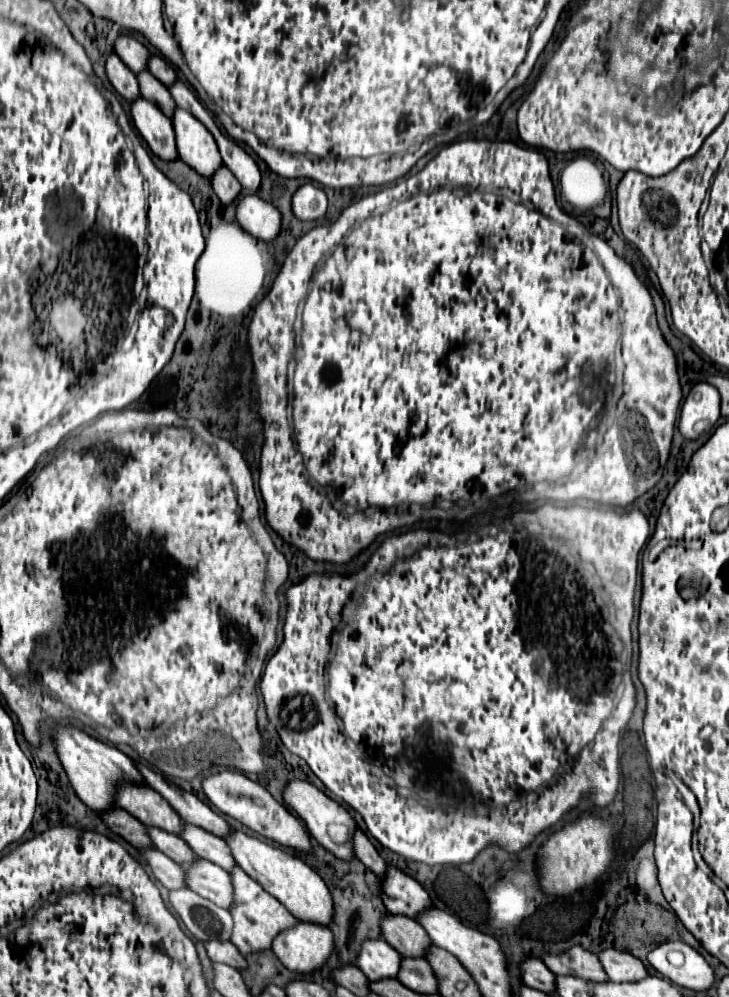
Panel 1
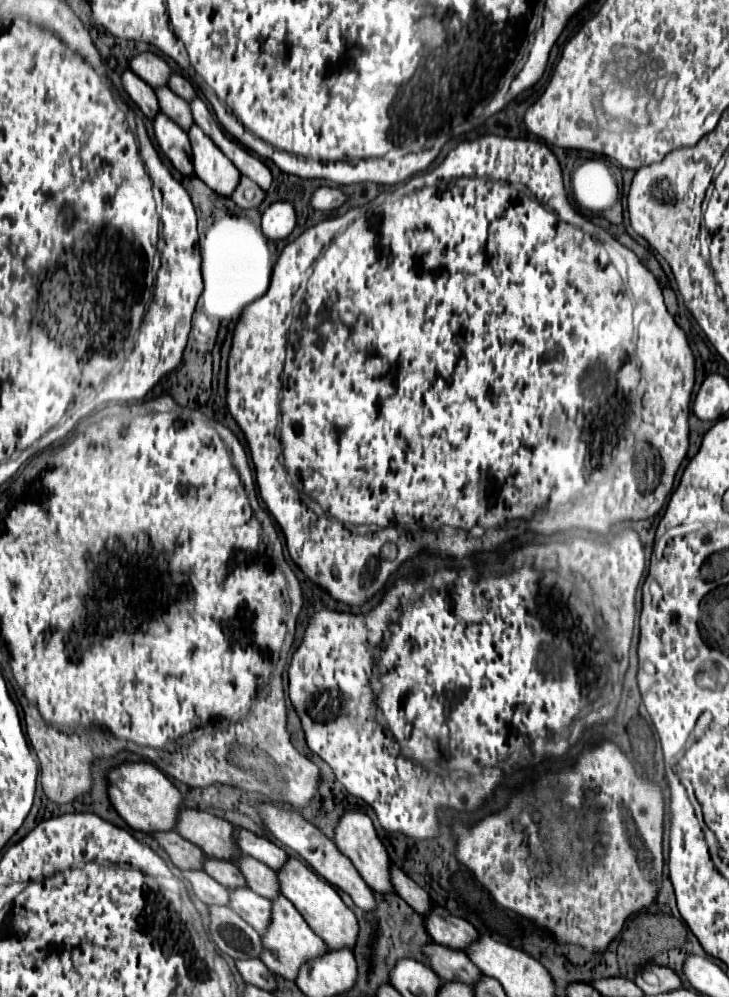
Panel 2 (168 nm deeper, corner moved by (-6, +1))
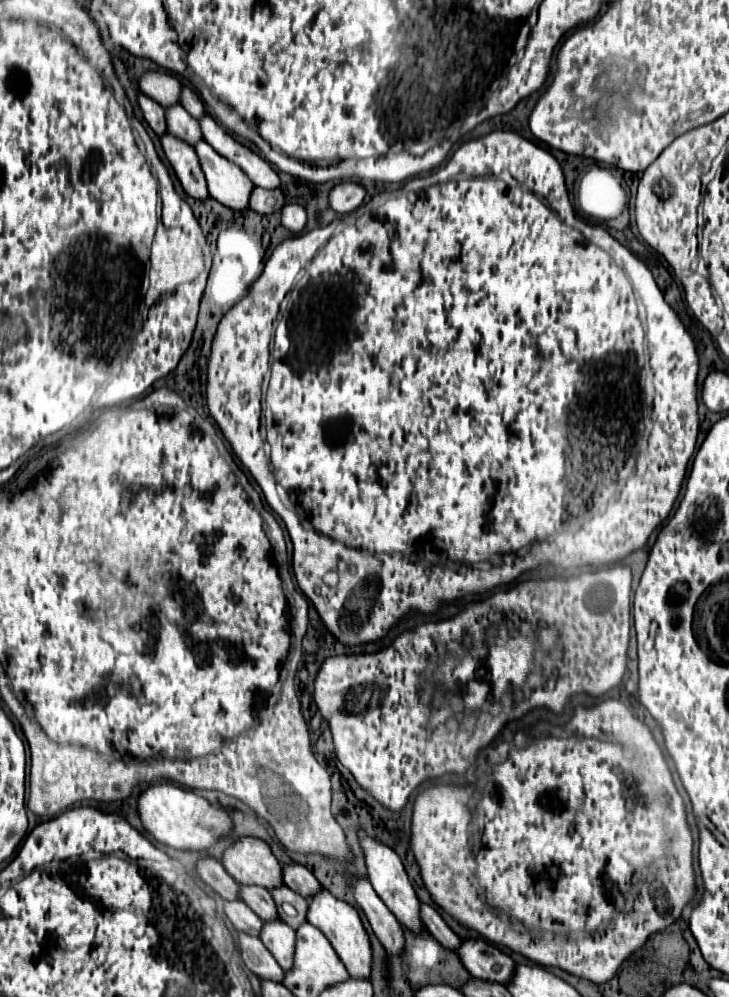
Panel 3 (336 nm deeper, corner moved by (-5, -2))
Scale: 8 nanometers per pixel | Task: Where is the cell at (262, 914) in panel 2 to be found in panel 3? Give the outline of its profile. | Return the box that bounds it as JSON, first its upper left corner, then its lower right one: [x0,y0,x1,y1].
[261,921,295,969]

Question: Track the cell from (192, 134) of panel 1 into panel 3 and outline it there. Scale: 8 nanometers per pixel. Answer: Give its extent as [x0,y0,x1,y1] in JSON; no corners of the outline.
[195,141,253,211]

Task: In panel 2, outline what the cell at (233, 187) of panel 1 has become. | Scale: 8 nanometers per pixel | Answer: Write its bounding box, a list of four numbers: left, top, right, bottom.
[230,176,264,208]

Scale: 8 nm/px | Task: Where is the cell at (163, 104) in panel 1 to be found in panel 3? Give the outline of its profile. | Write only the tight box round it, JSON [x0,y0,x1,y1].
[165,105,203,147]

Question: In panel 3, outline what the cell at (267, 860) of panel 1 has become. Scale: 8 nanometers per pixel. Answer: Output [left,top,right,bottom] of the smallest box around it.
[309,889,373,981]

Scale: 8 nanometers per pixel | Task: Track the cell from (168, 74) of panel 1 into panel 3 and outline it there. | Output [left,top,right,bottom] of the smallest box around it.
[181,89,205,119]

